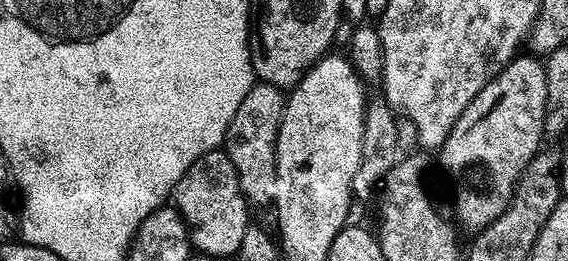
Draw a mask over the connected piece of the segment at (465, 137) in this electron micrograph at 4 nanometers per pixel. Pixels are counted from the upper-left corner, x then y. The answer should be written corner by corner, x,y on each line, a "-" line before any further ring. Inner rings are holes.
534,55
515,56
506,66
490,78
483,89
464,107
460,119
452,127
448,139
444,139
436,157
455,189
454,213
466,229
481,231
489,227
514,202
518,181
525,173
528,163
544,145
544,111
546,110
546,88
544,87
544,64

